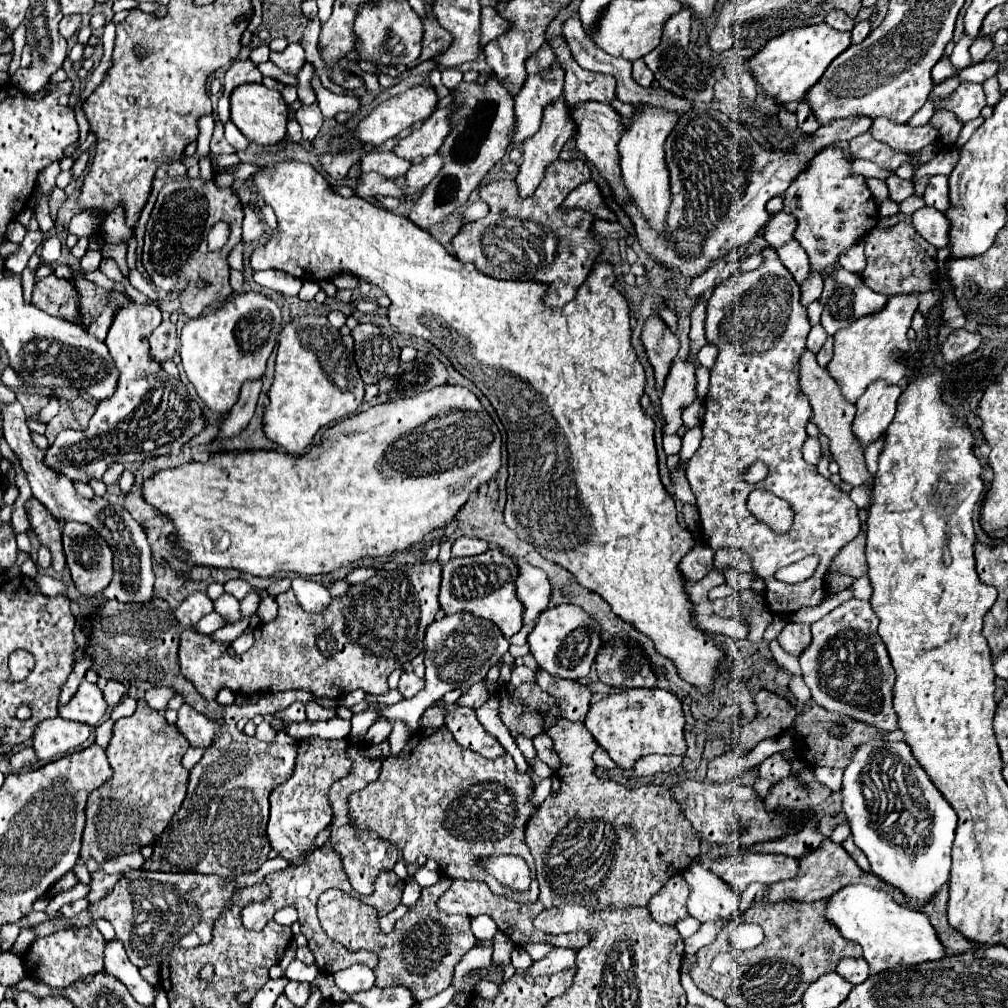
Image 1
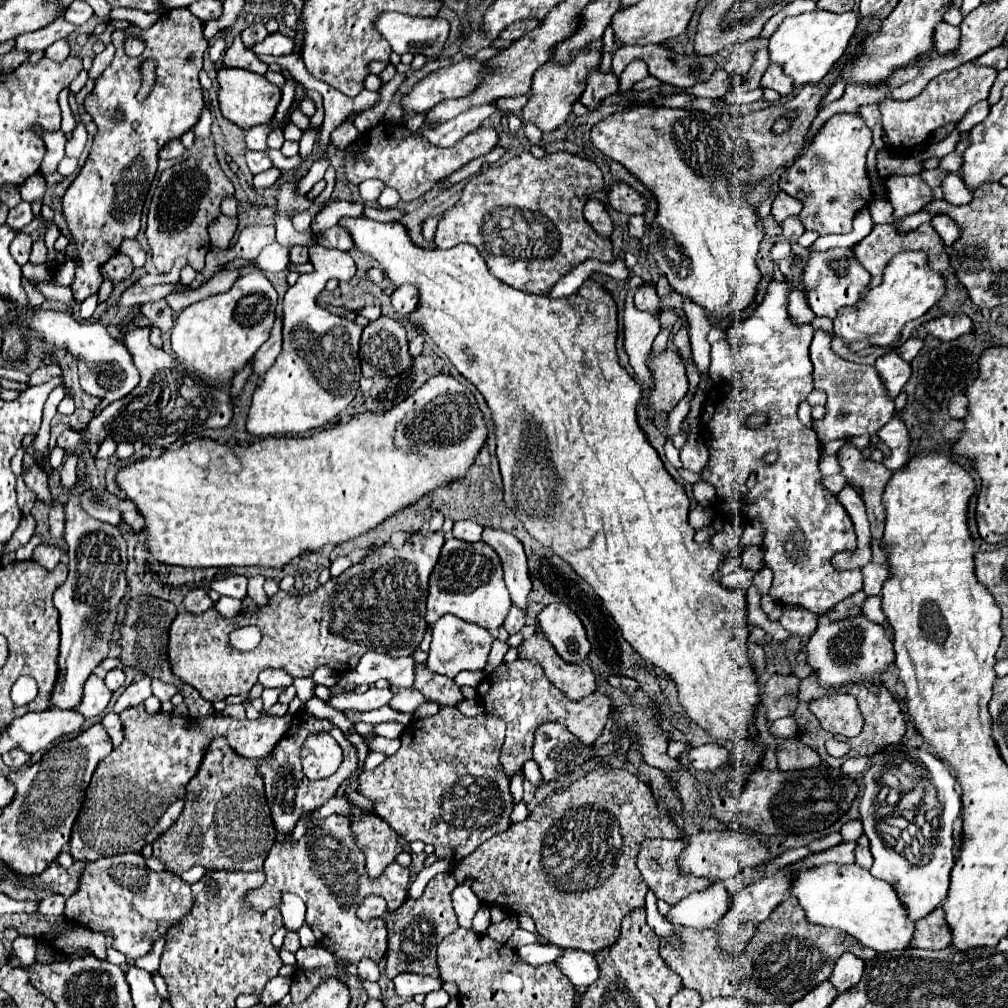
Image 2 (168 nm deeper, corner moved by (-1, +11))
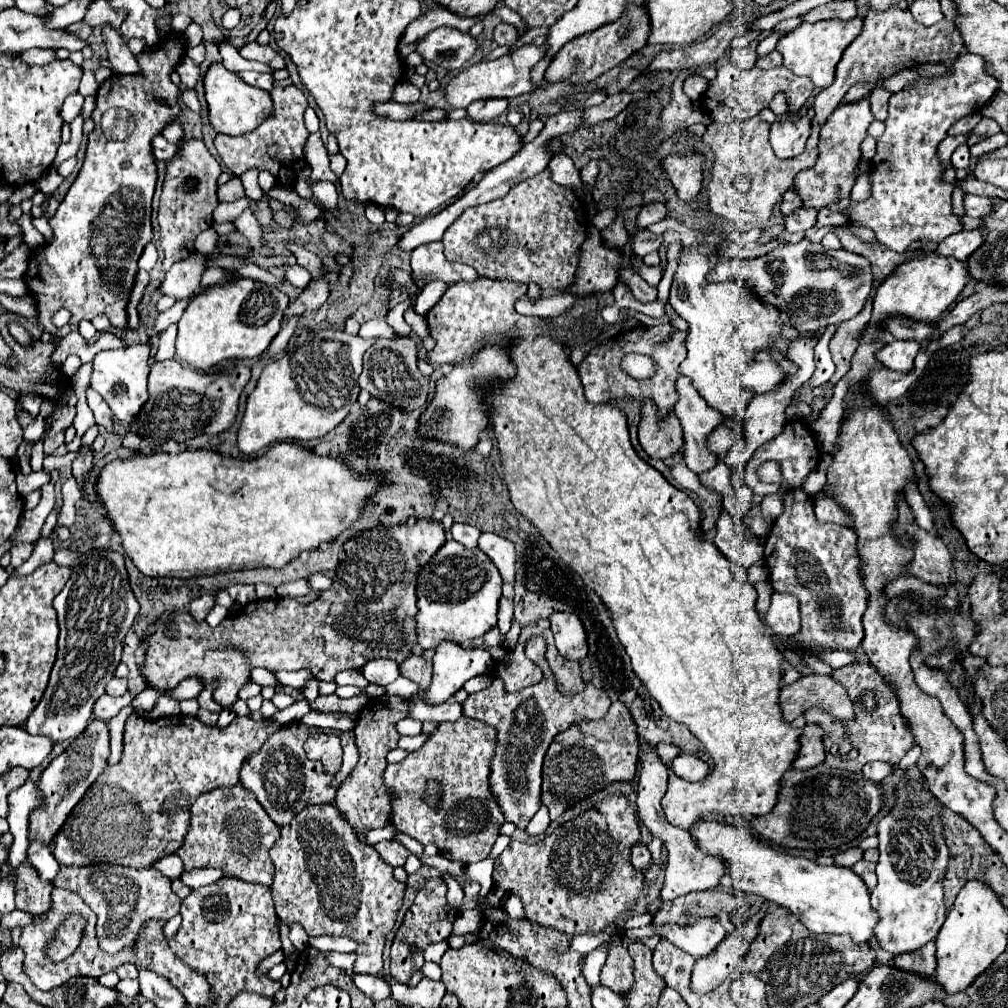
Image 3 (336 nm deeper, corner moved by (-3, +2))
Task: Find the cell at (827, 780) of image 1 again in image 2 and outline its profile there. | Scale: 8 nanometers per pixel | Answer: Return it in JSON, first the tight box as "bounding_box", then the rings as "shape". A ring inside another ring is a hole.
{"bounding_box":[841,756,871,778],"shape":[[[863,756],[863,758],[849,758],[849,760],[845,760],[845,764],[841,766],[841,770],[845,774],[849,774],[851,778],[861,778],[863,770],[867,770],[869,766],[871,766],[871,758]]]}

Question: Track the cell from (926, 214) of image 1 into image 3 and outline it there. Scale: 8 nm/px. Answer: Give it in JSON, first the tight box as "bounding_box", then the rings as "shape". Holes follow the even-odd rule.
{"bounding_box":[937,229,983,261],"shape":[[[963,229],[959,233],[949,235],[945,241],[941,241],[941,245],[937,247],[937,253],[965,261],[981,243],[983,243],[983,237],[979,231],[965,231]]]}

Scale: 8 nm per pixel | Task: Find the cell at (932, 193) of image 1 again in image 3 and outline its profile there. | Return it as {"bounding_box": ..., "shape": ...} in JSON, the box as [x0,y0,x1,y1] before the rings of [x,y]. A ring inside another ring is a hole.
{"bounding_box":[963,195,991,217],"shape":[[[965,195],[963,207],[965,207],[965,215],[969,215],[969,217],[981,217],[983,213],[991,211],[991,199],[977,197],[977,195]]]}

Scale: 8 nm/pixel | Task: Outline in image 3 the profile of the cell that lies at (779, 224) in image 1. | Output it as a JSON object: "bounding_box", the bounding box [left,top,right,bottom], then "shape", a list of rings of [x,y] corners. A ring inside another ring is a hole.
{"bounding_box":[779,189,801,217],"shape":[[[789,189],[785,195],[783,195],[783,201],[781,201],[781,205],[779,205],[779,211],[783,213],[783,217],[787,217],[787,215],[791,215],[795,209],[799,209],[801,207],[801,199],[797,197],[797,193],[793,191],[793,189]]]}

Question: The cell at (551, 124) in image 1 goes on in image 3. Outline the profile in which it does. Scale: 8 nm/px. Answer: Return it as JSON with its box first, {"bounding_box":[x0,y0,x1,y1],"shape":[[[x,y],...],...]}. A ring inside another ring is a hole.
{"bounding_box":[545,5,649,85],"shape":[[[631,5],[617,21],[605,25],[603,29],[595,29],[593,33],[577,37],[577,41],[571,41],[565,45],[549,69],[545,71],[545,81],[549,83],[563,83],[563,85],[587,85],[595,81],[605,71],[617,67],[621,61],[625,61],[631,53],[639,51],[645,45],[645,37],[649,37],[649,17],[645,17],[645,7]]]}

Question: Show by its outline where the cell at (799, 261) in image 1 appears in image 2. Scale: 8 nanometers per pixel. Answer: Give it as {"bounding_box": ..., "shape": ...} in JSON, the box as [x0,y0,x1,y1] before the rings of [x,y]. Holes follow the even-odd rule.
{"bounding_box":[781,216,805,242],"shape":[[[793,216],[791,220],[785,220],[785,222],[781,224],[781,228],[783,228],[783,238],[789,240],[789,242],[797,242],[797,238],[805,232],[799,216]]]}

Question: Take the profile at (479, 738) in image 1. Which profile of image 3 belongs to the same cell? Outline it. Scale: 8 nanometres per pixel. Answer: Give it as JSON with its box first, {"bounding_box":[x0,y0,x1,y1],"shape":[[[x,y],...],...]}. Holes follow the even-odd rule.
{"bounding_box":[401,655,431,695],"shape":[[[413,655],[401,663],[401,675],[415,681],[419,685],[419,693],[423,695],[431,685],[431,661],[425,661],[421,655]]]}

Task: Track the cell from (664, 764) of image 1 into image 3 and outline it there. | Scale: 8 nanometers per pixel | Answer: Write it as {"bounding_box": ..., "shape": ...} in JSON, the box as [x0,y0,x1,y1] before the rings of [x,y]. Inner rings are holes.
{"bounding_box":[657,743,681,765],"shape":[[[667,743],[657,745],[657,755],[659,755],[659,759],[661,759],[665,765],[669,765],[669,761],[673,761],[679,753],[681,753],[681,751],[679,751],[675,745],[667,745]]]}

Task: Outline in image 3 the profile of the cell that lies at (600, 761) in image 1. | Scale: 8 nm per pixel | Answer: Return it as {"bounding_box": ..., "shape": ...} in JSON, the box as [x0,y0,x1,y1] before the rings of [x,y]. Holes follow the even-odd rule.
{"bounding_box":[463,637,611,827],"shape":[[[531,637],[525,646],[526,656],[539,665],[543,673],[543,679],[537,685],[509,693],[505,691],[503,679],[493,679],[487,689],[469,695],[469,699],[463,703],[463,715],[493,725],[499,731],[497,753],[491,765],[491,785],[493,795],[505,813],[505,821],[513,821],[517,827],[527,827],[541,805],[541,765],[553,737],[569,729],[573,723],[603,719],[611,707],[607,693],[593,687],[591,683],[587,683],[585,691],[575,697],[561,695],[555,687],[553,673],[545,658],[546,649],[543,637]]]}

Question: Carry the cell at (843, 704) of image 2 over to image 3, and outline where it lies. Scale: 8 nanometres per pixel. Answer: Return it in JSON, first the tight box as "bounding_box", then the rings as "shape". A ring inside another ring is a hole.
{"bounding_box":[779,675,855,723],"shape":[[[807,675],[791,685],[783,685],[779,693],[779,707],[787,723],[803,715],[809,707],[819,707],[841,723],[855,719],[849,695],[827,675]]]}

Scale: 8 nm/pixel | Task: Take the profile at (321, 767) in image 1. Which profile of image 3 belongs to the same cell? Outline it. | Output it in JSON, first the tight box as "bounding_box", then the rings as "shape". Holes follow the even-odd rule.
{"bounding_box":[241,721,359,825],"shape":[[[293,721],[289,725],[283,725],[269,741],[265,741],[261,753],[255,753],[245,761],[241,769],[241,783],[257,795],[257,801],[263,805],[267,815],[279,825],[291,825],[297,813],[301,813],[309,805],[325,805],[333,803],[337,795],[337,787],[351,775],[359,761],[359,753],[353,741],[353,733],[337,733],[341,737],[341,747],[343,747],[343,765],[337,775],[325,775],[321,765],[317,761],[309,761],[303,751],[305,739],[315,733],[315,727],[309,727],[301,721]]]}

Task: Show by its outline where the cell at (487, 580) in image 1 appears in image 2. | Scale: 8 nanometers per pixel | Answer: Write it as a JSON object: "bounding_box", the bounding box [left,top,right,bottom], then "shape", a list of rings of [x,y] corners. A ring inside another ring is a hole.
{"bounding_box":[419,538,511,652],"shape":[[[447,538],[439,554],[439,564],[435,564],[431,572],[427,616],[425,616],[429,626],[419,646],[425,652],[429,650],[431,628],[445,614],[453,614],[461,620],[479,624],[481,628],[487,628],[487,630],[497,630],[503,626],[503,620],[509,614],[509,608],[511,608],[511,598],[503,582],[503,568],[495,550],[483,542],[469,544],[457,538]]]}

